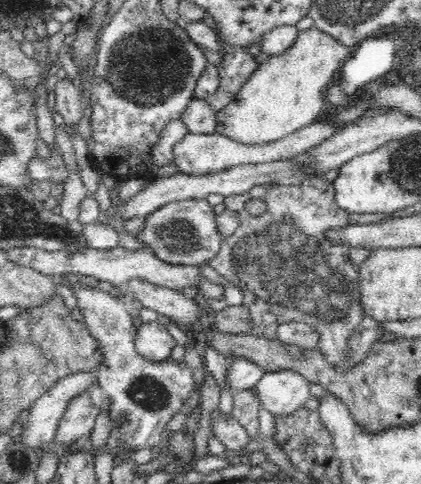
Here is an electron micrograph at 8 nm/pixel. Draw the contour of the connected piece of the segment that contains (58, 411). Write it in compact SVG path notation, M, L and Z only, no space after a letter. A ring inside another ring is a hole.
M79 372L58 380L29 408L28 420L23 426L22 443L32 448L43 448L58 432L60 420L70 400L80 396L88 386L98 384L96 372Z

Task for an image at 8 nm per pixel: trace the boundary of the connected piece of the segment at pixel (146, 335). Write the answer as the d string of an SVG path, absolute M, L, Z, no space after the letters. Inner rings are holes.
M166 320L154 321L148 324L138 321L136 327L137 331L134 335L136 351L145 360L162 363L171 358L170 356L172 356L172 352L178 344L168 333Z

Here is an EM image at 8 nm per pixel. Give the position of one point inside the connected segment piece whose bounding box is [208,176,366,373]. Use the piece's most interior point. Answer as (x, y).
(288, 268)

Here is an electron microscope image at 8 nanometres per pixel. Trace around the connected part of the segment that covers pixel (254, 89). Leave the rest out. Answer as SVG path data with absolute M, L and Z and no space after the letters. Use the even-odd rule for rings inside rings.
M316 26L300 31L296 42L286 52L270 55L262 62L236 101L216 115L217 134L236 143L264 145L323 120L330 111L336 110L327 100L327 92L333 85L341 84L344 62L352 56L348 45Z

